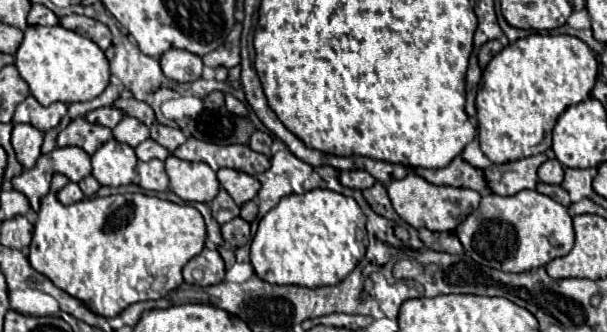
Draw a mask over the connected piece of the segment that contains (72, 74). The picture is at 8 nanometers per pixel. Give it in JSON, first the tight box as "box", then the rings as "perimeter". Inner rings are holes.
{"box":[16,25,110,105],"perimeter":[[[62,25],[28,27],[24,31],[24,41],[16,51],[16,67],[40,105],[50,105],[56,101],[66,105],[90,101],[110,83],[110,63],[104,51],[96,43],[64,29]]]}

